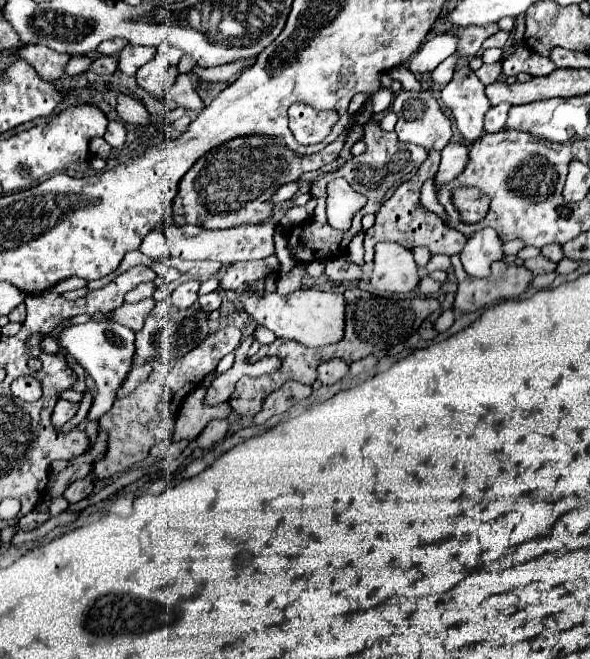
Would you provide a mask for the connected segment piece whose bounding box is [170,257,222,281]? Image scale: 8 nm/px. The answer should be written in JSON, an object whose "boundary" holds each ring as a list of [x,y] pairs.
{"boundary":[[[170,258],[170,264],[184,275],[189,275],[201,281],[216,275],[222,268],[222,264],[217,261],[187,261],[180,258]]]}

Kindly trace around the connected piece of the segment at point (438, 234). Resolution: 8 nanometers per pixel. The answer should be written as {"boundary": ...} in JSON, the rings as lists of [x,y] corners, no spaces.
{"boundary":[[[429,152],[427,160],[421,164],[419,172],[411,180],[403,182],[399,186],[399,190],[381,206],[381,210],[377,212],[375,226],[365,232],[365,270],[371,270],[371,266],[373,266],[373,248],[375,248],[375,244],[377,242],[385,242],[385,240],[397,242],[397,244],[401,244],[407,250],[413,250],[415,246],[425,246],[425,248],[431,250],[431,254],[447,254],[447,256],[453,256],[453,254],[459,254],[463,250],[467,238],[461,232],[457,232],[457,230],[449,230],[437,214],[425,212],[417,204],[419,202],[421,184],[427,178],[431,178],[433,174],[437,174],[439,160],[441,160],[441,154],[439,152]]]}

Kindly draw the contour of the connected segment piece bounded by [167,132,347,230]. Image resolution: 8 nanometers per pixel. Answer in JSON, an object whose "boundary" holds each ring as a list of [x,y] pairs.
{"boundary":[[[345,132],[339,134],[331,146],[303,158],[281,142],[267,142],[265,136],[243,136],[223,142],[221,146],[209,150],[209,154],[203,154],[193,164],[189,174],[181,178],[177,196],[173,198],[167,216],[173,218],[175,224],[197,224],[209,230],[265,222],[273,210],[273,206],[267,202],[277,188],[299,180],[305,172],[319,170],[333,162],[345,144],[345,136]]]}

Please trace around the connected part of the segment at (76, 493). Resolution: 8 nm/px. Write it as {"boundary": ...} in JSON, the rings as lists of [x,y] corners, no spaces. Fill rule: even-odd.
{"boundary":[[[83,478],[83,480],[73,480],[67,486],[67,490],[65,490],[63,496],[69,500],[69,504],[77,504],[83,498],[87,498],[91,492],[93,492],[93,482],[89,478]]]}

